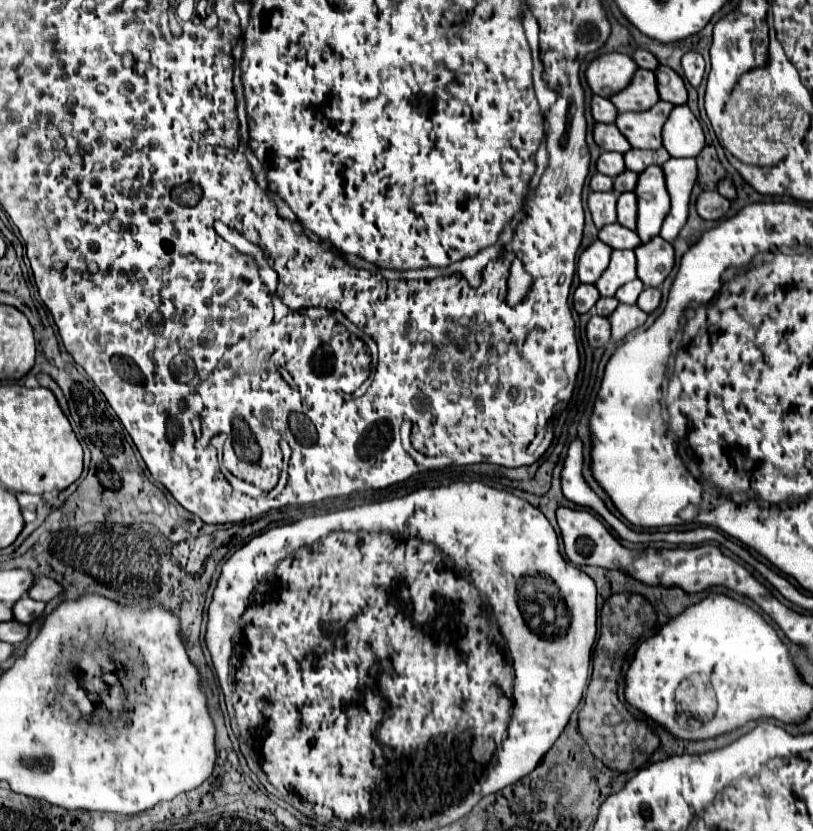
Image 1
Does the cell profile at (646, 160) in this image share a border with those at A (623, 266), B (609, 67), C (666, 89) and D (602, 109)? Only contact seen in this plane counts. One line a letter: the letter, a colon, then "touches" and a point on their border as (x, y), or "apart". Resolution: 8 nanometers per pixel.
A: apart
B: apart
C: apart
D: apart

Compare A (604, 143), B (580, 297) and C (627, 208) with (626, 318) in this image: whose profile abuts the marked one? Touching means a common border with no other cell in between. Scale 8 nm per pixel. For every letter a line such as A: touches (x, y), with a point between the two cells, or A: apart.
A: apart
B: apart
C: apart

